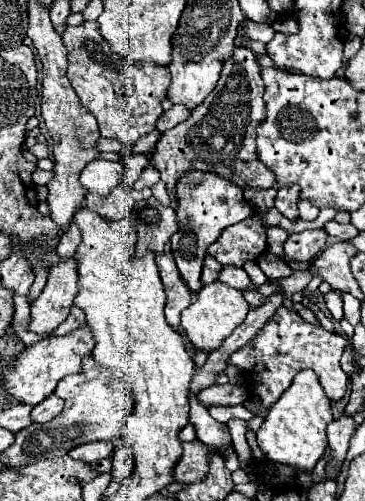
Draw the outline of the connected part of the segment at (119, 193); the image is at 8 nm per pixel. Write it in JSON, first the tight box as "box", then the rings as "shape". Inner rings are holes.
{"box":[86,183,134,221],"shape":[[[120,183],[118,187],[114,187],[108,195],[98,195],[98,193],[88,193],[86,195],[86,207],[100,213],[102,217],[106,217],[108,221],[120,221],[126,219],[130,209],[132,209],[134,201],[130,197],[130,189],[124,187],[124,183]]]}

